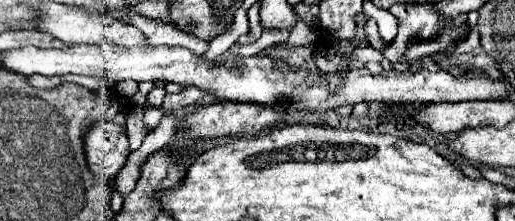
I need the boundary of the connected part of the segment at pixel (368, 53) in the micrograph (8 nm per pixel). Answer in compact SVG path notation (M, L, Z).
M371 46L353 51L353 59L362 61L364 64L368 62L381 62L383 58L382 52Z

